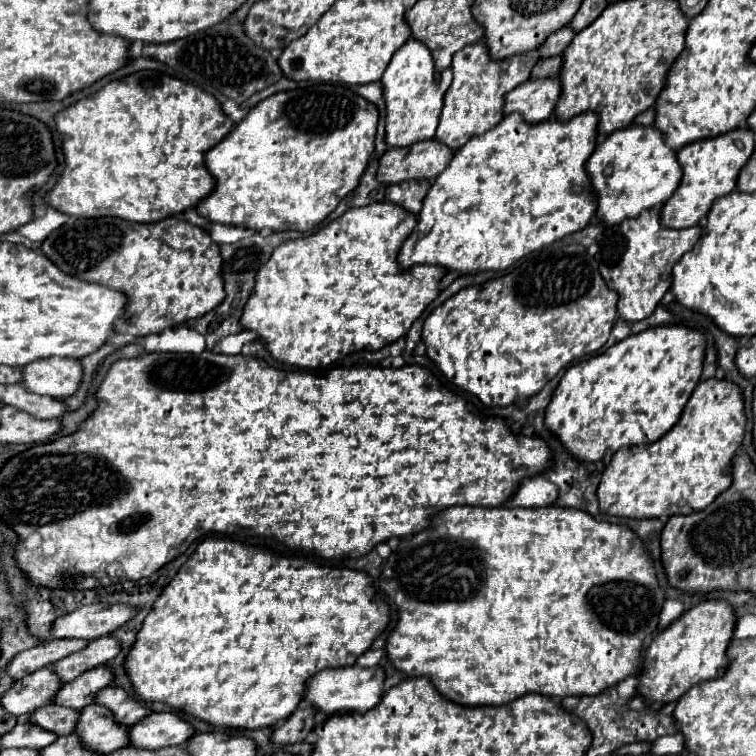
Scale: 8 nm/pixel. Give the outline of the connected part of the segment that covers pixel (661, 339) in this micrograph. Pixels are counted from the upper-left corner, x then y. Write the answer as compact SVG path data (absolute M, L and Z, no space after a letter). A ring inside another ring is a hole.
M656 326L616 342L608 350L582 360L566 370L546 410L546 426L582 462L598 462L622 446L660 440L680 418L700 376L706 350L706 336L688 326Z

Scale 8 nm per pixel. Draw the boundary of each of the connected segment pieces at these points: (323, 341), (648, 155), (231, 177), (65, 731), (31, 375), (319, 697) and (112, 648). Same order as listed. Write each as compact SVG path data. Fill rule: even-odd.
M374 202L374 204L368 204L364 208L352 208L348 210L344 216L336 218L334 222L330 222L328 226L320 228L318 232L314 234L308 234L304 238L296 238L296 240L288 240L284 242L282 246L278 246L272 254L272 258L266 262L266 266L260 268L258 276L256 276L256 286L254 286L254 292L252 296L248 298L246 302L246 308L244 308L244 314L242 314L242 326L246 330L254 330L258 332L260 340L264 340L264 344L268 346L270 354L280 360L280 362L286 362L286 364L294 364L294 366L300 366L300 368L310 368L310 370L316 370L316 368L326 368L330 366L332 362L352 354L352 352L360 352L360 350L380 350L382 346L388 346L392 342L396 342L398 338L402 338L412 322L416 318L420 318L420 314L426 310L426 306L438 298L440 294L440 282L446 274L446 268L442 266L434 266L434 264L428 264L428 266L412 266L412 268L406 268L402 270L400 264L398 264L398 250L402 248L402 242L408 238L408 232L416 226L418 222L418 216L412 214L412 212L406 212L402 206L394 204L394 202Z
M634 126L636 128L622 128L606 136L588 160L588 174L598 194L596 214L600 222L608 226L620 224L626 218L636 218L642 210L660 206L666 198L670 198L670 194L674 194L678 182L682 180L682 168L674 158L676 150L664 142L662 132L656 126ZM608 164L614 166L612 176L604 174Z
M314 84L272 94L254 106L248 116L212 150L206 152L206 166L216 178L214 194L198 204L198 214L218 224L232 224L250 230L312 230L338 202L350 194L374 152L378 108L352 92L346 84Z
M52 704L52 706L38 708L30 716L30 722L38 724L46 730L52 730L60 736L68 736L68 734L74 732L74 718L78 718L78 710L70 710L70 708Z
M46 358L22 368L22 386L34 394L46 394L54 398L68 398L76 394L84 378L80 360L72 358Z
M346 666L346 668L326 668L310 682L306 684L306 694L304 698L312 702L320 712L324 714L338 714L338 712L366 712L372 706L376 706L382 698L384 692L384 668L372 666L372 668L362 668L362 666Z
M102 636L98 640L92 640L84 650L66 656L64 660L56 662L54 666L56 666L58 676L64 682L70 682L70 680L78 678L78 674L82 674L86 670L108 664L120 650L122 650L120 640L116 640L112 636Z

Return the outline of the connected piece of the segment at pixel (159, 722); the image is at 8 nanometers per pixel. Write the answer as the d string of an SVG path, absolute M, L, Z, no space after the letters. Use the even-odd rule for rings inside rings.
M172 712L150 714L146 720L130 728L132 746L158 750L166 746L182 746L186 738L194 736L194 726Z

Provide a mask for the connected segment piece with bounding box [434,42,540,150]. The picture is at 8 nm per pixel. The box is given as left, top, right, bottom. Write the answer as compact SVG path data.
M484 42L470 44L464 50L456 52L454 60L452 60L454 80L452 80L450 90L446 92L440 124L438 124L434 138L444 142L452 150L458 150L472 136L484 134L490 128L494 128L504 118L504 114L502 114L504 96L510 90L514 90L518 84L530 80L530 72L538 60L540 60L538 50L510 56L504 60L494 60L494 58L490 58L488 46Z

